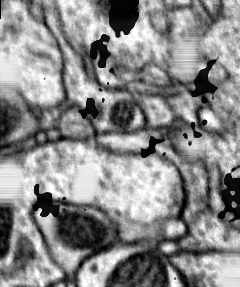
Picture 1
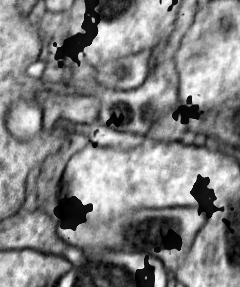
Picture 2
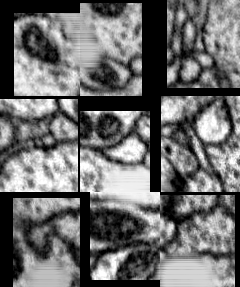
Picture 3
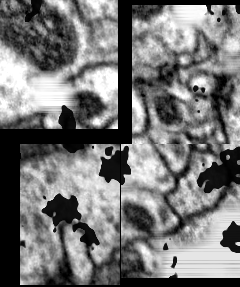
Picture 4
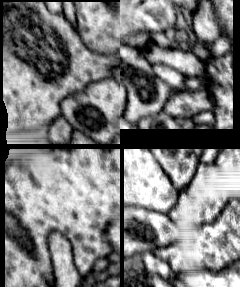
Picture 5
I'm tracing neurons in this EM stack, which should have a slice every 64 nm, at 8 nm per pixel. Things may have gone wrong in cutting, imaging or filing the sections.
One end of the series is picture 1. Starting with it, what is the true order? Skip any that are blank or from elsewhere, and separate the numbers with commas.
1, 2, 3, 5, 4

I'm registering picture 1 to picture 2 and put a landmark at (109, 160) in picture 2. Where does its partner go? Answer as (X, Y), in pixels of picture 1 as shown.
(130, 165)

